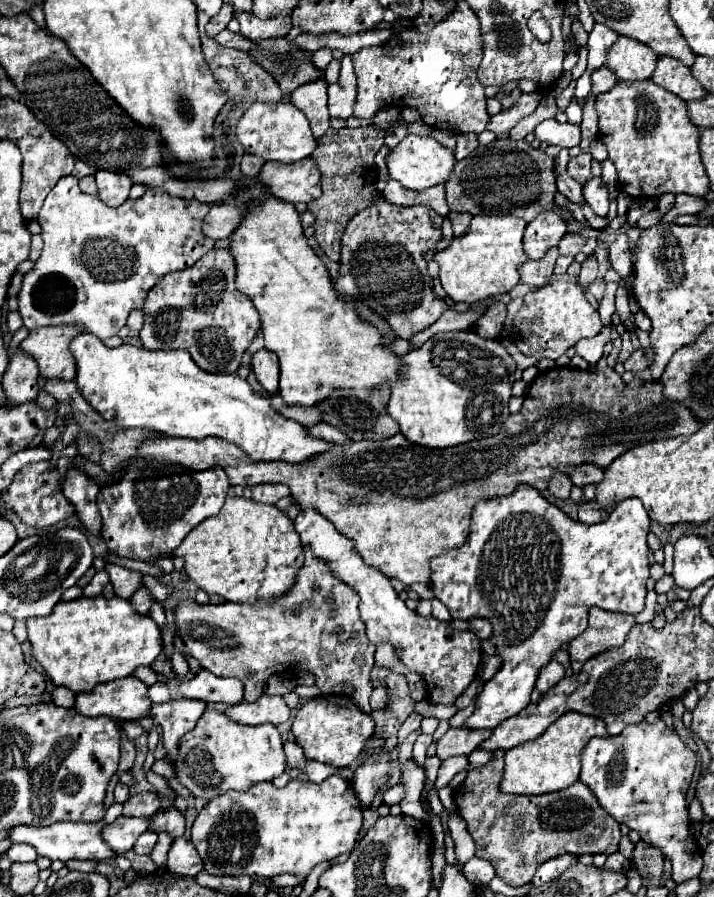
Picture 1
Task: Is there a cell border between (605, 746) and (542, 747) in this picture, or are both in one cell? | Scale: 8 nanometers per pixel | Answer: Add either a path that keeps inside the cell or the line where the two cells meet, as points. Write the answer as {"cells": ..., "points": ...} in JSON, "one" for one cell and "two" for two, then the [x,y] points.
{"cells":"two","points":[[580,780],[581,756],[584,747],[586,747],[586,745],[590,742],[590,739],[593,739],[594,737],[609,736]]}

